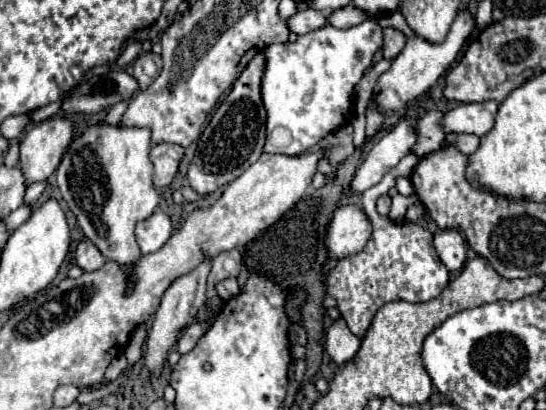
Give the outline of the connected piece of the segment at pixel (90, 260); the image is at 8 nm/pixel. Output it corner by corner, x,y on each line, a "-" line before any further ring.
83,239
77,245
77,249
75,249
75,261
77,261
77,265
83,271
95,271
95,269
99,269
105,263
101,251
89,239

